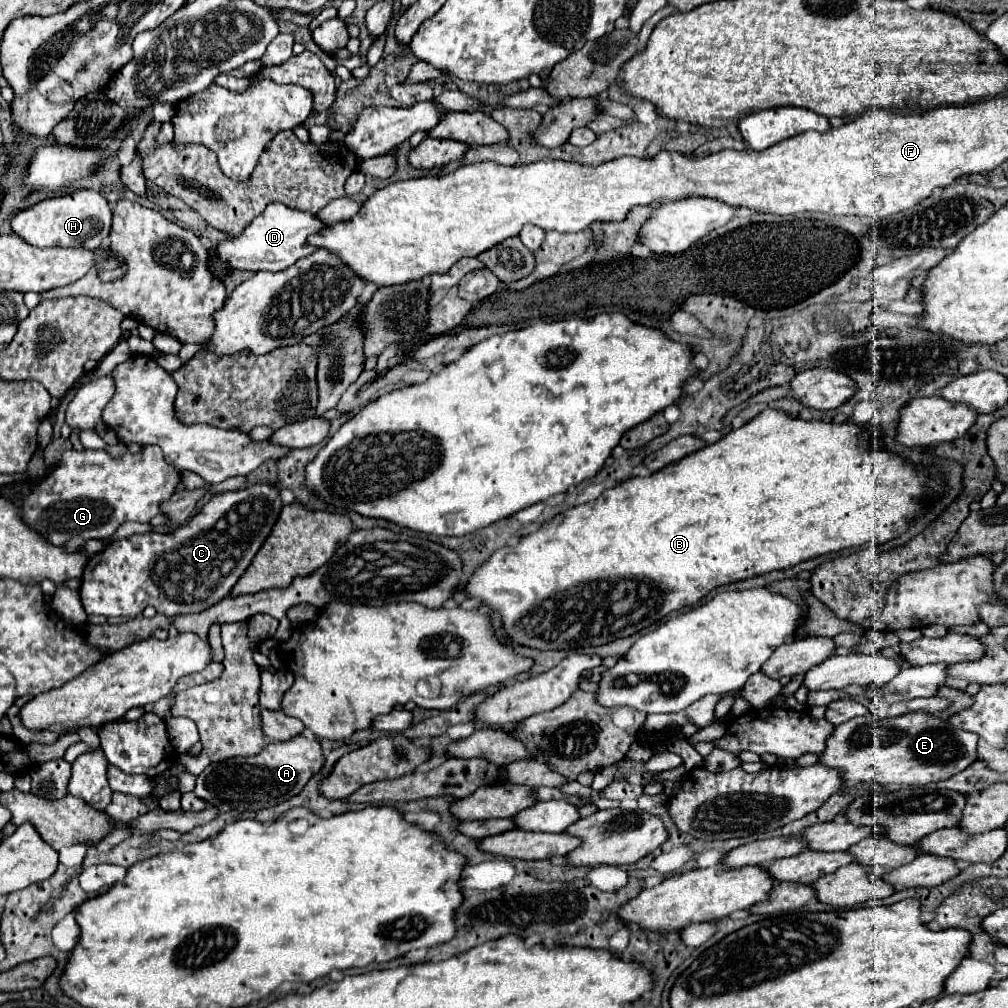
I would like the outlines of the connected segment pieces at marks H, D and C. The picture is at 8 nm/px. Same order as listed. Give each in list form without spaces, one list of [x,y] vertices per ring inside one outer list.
[[[79,189],[71,195],[43,199],[37,205],[31,205],[19,211],[11,219],[11,229],[21,239],[37,247],[85,247],[85,249],[99,249],[107,245],[109,231],[111,231],[111,207],[101,193],[93,189]]]
[[[269,203],[265,211],[237,237],[237,239],[225,239],[219,243],[217,253],[221,261],[227,261],[235,269],[243,271],[283,271],[297,263],[301,257],[307,257],[315,253],[319,247],[313,247],[307,243],[307,237],[323,231],[325,221],[321,221],[315,213],[303,213],[291,207],[285,207],[283,203]]]
[[[257,483],[241,491],[213,495],[213,499],[195,517],[191,517],[189,523],[179,525],[171,533],[149,531],[111,541],[103,551],[91,555],[85,565],[79,593],[87,615],[137,617],[147,605],[153,605],[157,613],[163,613],[167,619],[175,619],[177,615],[189,615],[213,607],[213,603],[219,603],[231,593],[241,575],[247,571],[249,563],[279,519],[281,509],[283,501],[279,497],[279,489],[271,483]]]

